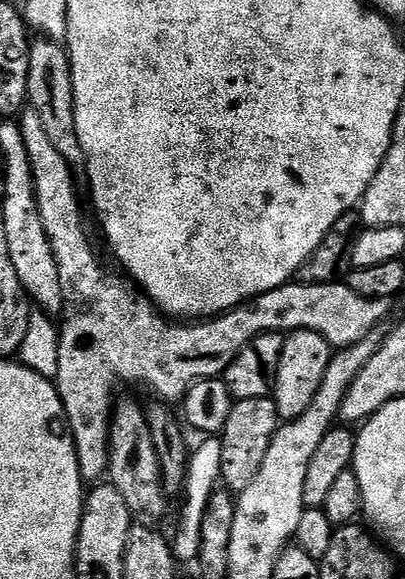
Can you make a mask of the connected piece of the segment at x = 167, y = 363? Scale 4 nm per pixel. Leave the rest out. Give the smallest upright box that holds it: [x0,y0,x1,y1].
[18,107,389,483]

